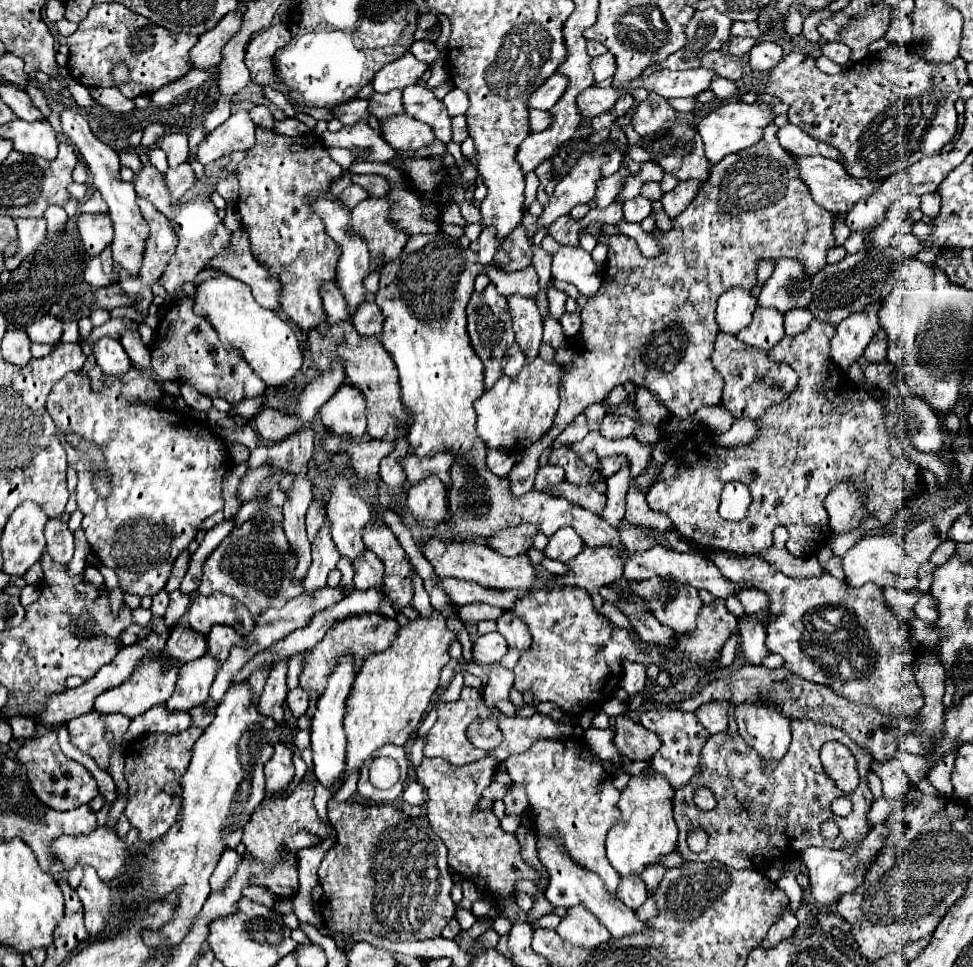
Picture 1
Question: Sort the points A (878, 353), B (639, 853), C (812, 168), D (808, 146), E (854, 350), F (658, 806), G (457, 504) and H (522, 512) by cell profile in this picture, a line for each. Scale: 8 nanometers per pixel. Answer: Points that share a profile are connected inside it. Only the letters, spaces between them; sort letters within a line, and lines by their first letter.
A
B F
C
D
E
G H

